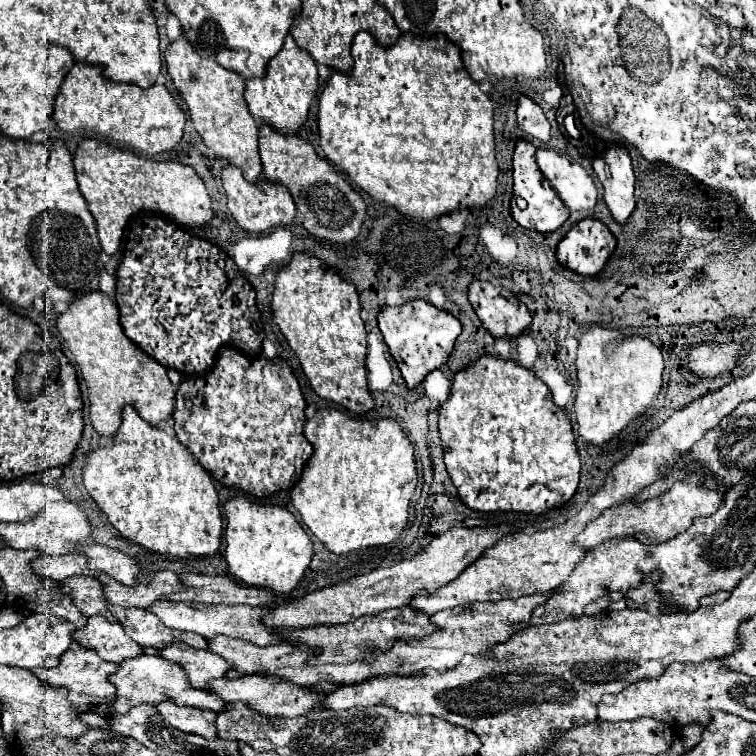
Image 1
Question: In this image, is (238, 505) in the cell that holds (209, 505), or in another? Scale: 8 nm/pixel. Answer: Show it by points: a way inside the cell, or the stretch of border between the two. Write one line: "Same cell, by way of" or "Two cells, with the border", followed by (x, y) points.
Two cells, with the border (221, 507), (223, 513), (223, 522), (225, 522), (223, 538)

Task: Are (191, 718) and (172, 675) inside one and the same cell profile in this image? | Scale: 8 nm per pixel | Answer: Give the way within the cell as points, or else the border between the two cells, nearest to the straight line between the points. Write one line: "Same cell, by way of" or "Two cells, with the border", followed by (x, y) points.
Two cells, with the border (156, 705), (160, 704), (161, 702), (164, 702), (165, 700), (170, 700), (175, 702), (175, 704), (178, 704), (179, 706), (190, 706), (218, 713)

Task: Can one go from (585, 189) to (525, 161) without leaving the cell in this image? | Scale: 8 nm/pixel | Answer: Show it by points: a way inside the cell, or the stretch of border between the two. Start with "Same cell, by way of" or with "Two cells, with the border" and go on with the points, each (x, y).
Two cells, with the border (536, 148), (535, 160), (539, 170), (551, 183), (558, 199), (561, 199), (562, 203), (568, 208)

